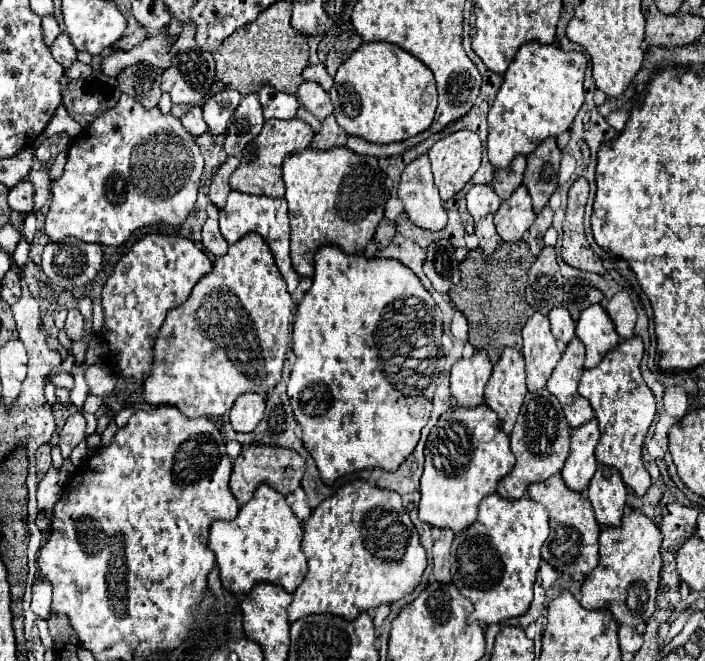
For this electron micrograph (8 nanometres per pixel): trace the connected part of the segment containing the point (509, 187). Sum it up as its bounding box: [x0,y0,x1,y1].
[494,156,526,200]

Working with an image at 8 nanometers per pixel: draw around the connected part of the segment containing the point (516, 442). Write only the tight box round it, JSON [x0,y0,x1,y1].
[498,388,570,500]

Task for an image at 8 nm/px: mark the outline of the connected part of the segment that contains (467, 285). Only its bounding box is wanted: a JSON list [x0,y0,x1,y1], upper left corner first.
[450,240,534,364]

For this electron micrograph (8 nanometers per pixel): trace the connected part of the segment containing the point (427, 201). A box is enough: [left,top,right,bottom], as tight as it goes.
[398,154,448,232]

